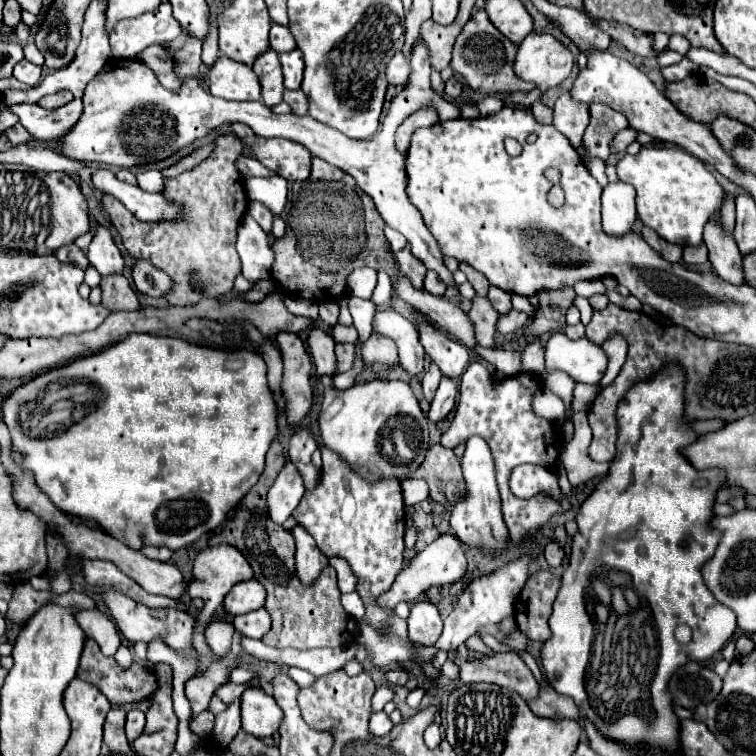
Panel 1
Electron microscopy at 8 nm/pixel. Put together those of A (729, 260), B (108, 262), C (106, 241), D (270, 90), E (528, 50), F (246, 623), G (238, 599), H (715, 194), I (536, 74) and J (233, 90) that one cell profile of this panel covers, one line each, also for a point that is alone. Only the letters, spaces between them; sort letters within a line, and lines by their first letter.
A
B C
D
E I
F
G
H
J

